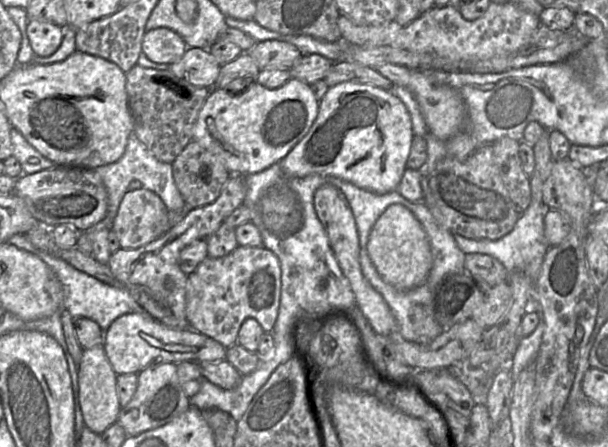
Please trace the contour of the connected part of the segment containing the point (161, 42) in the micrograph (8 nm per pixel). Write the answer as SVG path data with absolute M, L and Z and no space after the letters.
M168 28L146 31L142 41L142 53L158 64L173 64L179 61L187 48L182 37Z

